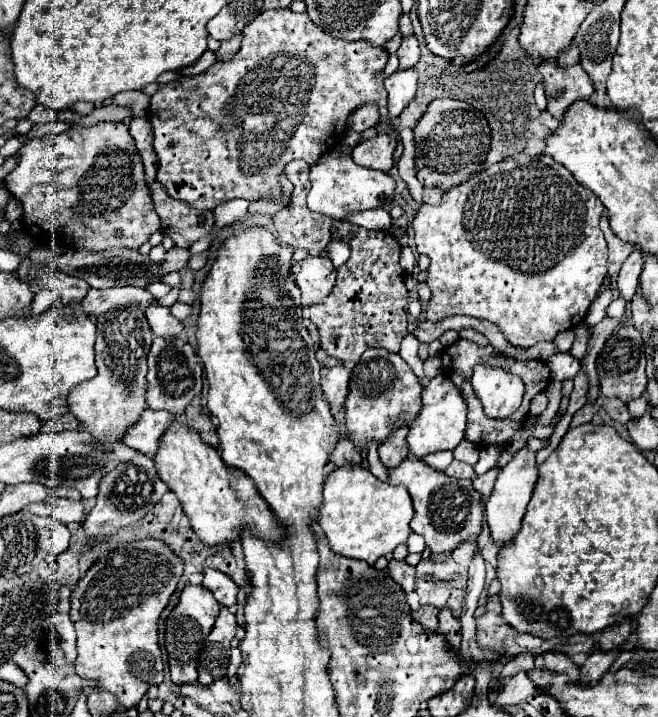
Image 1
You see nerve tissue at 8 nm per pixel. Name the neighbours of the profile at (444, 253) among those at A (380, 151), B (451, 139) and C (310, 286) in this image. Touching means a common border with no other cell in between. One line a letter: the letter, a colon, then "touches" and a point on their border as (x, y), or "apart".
A: apart
B: touches (464, 182)
C: apart

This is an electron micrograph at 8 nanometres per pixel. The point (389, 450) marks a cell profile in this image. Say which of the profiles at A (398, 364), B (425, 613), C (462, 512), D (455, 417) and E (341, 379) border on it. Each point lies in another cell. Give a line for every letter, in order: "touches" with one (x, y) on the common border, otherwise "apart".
A: touches (393, 431)
B: apart
C: touches (399, 463)
D: touches (407, 442)
E: apart

